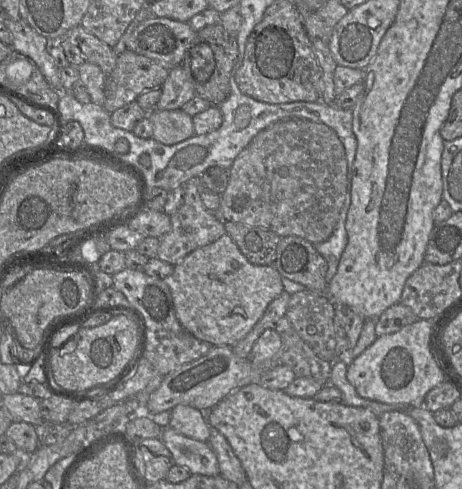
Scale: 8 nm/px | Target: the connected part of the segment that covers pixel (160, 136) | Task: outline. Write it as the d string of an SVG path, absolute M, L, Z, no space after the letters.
M154 109L147 116L153 123L152 138L164 145L174 145L195 135L192 116L181 109Z

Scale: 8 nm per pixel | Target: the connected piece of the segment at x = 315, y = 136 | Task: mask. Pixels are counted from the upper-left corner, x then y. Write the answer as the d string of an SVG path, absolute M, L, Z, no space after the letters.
M307 119L281 120L260 131L237 155L219 209L213 212L223 223L241 223L318 244L334 232L349 182L345 148L332 128Z

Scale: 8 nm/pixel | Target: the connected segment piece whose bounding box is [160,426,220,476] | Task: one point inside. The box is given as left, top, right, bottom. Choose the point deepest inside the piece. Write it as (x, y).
(198, 457)

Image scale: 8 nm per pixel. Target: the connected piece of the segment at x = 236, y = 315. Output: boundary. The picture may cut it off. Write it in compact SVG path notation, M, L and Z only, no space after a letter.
M227 233L217 241L192 251L174 266L173 273L163 281L170 289L181 326L198 340L213 346L234 347L261 319L268 305L284 292L282 276L277 269L273 265L250 263Z

